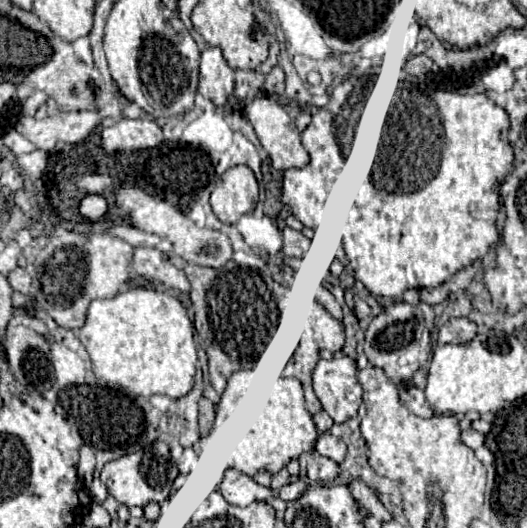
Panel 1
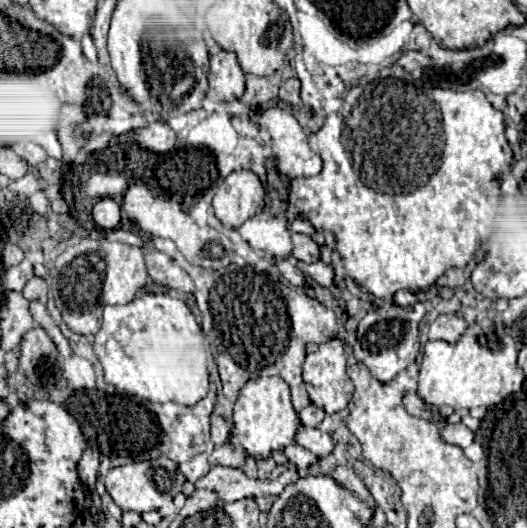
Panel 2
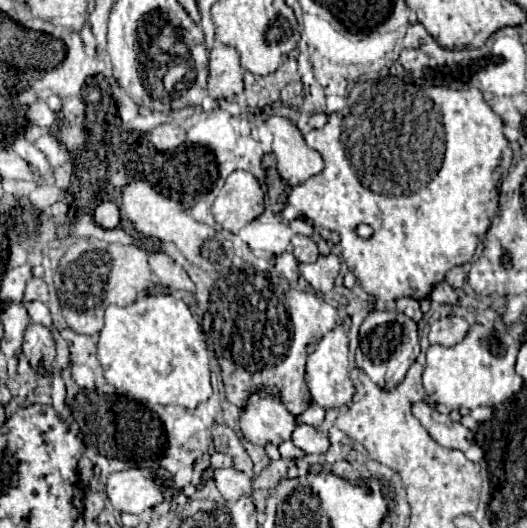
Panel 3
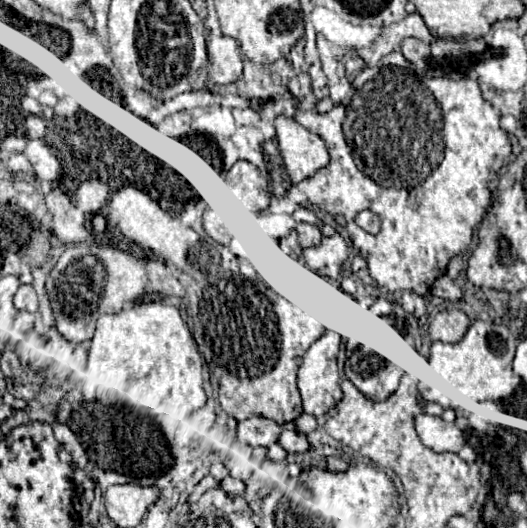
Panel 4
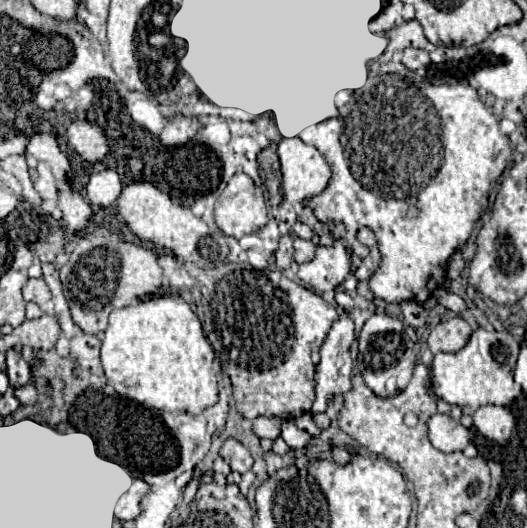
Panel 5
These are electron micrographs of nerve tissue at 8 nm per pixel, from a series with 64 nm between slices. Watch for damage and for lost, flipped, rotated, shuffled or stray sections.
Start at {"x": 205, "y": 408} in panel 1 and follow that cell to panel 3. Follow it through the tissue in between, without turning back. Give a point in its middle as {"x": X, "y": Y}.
{"x": 226, "y": 440}

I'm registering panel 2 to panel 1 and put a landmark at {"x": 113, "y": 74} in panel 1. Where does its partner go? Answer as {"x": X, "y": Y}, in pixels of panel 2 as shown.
{"x": 119, "y": 77}

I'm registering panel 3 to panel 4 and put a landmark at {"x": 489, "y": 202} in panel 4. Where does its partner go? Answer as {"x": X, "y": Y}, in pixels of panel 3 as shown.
{"x": 491, "y": 208}

